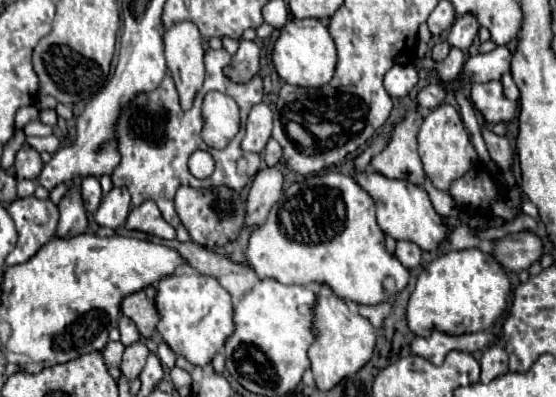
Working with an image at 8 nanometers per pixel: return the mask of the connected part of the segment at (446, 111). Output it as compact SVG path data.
M440 104L424 118L424 124L418 132L418 152L420 152L426 176L432 180L432 184L438 190L448 190L450 182L466 174L472 168L472 164L478 160L478 154L470 142L470 136L464 130L462 118L452 104Z

